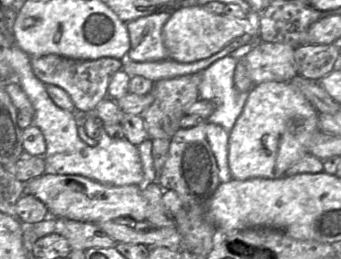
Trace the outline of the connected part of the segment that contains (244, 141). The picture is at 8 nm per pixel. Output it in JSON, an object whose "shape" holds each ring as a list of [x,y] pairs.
{"shape":[[[266,81],[254,86],[245,106],[229,133],[228,165],[232,179],[277,179],[295,162],[309,153],[312,137],[319,131],[319,112],[290,82]]]}

